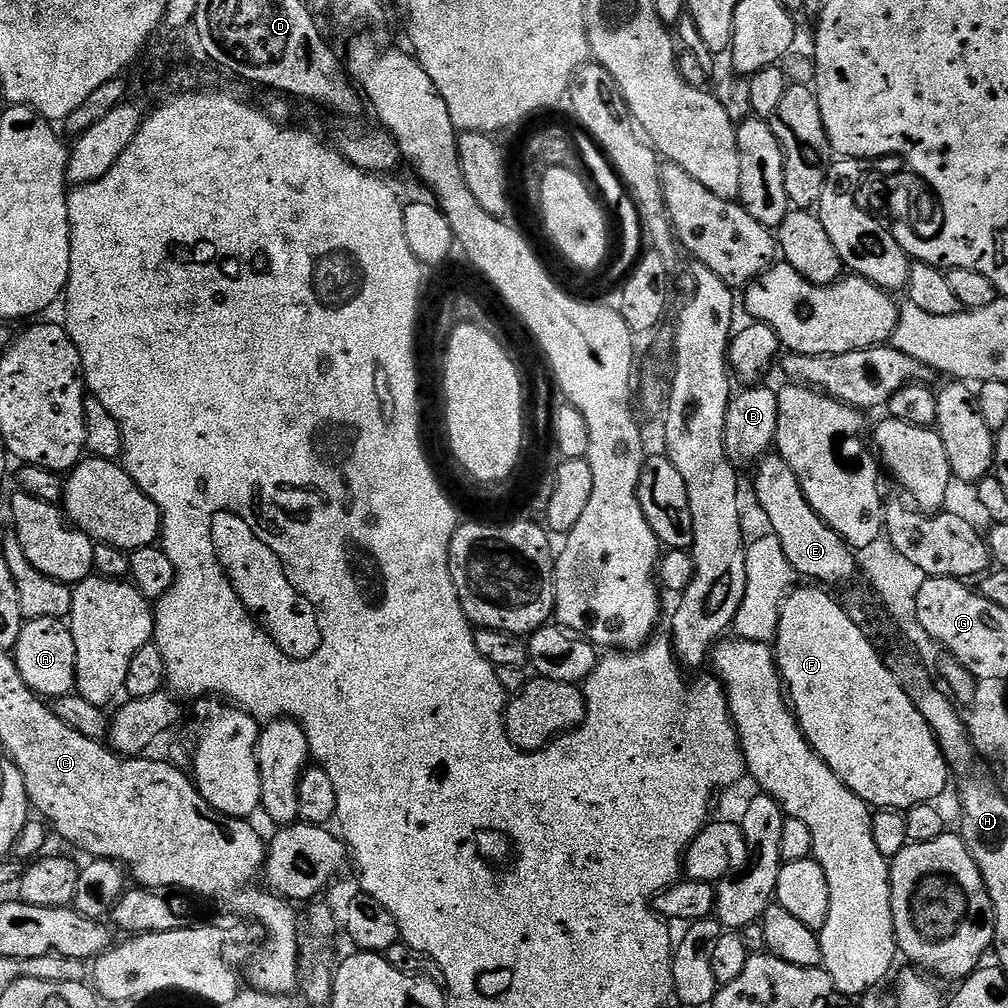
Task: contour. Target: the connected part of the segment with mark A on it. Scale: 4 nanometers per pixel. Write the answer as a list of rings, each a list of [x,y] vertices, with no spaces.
[[[38,618],[25,623],[20,630],[20,637],[14,649],[16,669],[22,674],[24,685],[41,698],[73,695],[76,686],[76,655],[74,654],[74,638],[64,620],[54,618]]]

